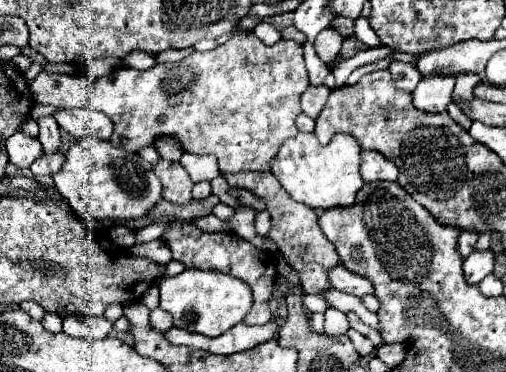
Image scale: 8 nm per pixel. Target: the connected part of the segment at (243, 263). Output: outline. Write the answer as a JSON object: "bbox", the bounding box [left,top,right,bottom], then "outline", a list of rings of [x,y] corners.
{"bbox":[162,221,276,325],"outline":[[[176,221],[168,227],[168,231],[162,235],[162,239],[168,243],[168,247],[174,253],[174,259],[184,263],[186,267],[192,269],[202,269],[202,271],[220,271],[220,273],[230,273],[232,277],[242,279],[244,283],[250,285],[254,293],[254,305],[244,319],[246,325],[266,325],[272,319],[270,311],[270,301],[272,293],[276,287],[276,255],[270,251],[262,251],[254,247],[252,243],[244,241],[238,235],[230,233],[204,233],[198,227],[186,223],[186,221]]]}

